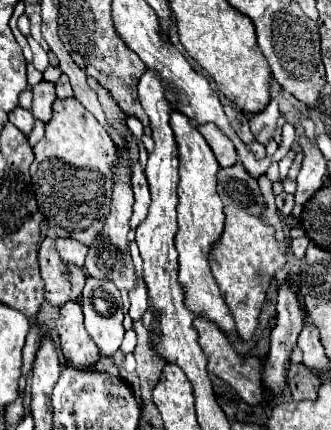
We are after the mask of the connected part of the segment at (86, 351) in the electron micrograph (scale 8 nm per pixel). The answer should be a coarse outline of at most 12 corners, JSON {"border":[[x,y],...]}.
{"border":[[78,302],[60,308],[56,328],[66,366],[92,370],[100,352]]}

